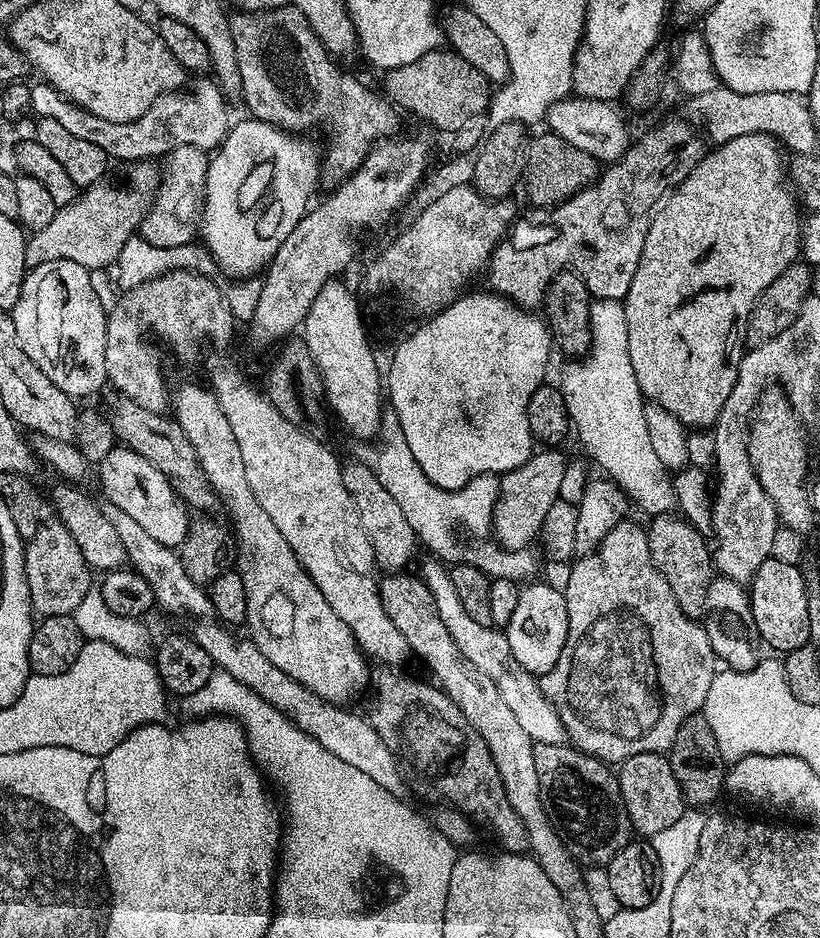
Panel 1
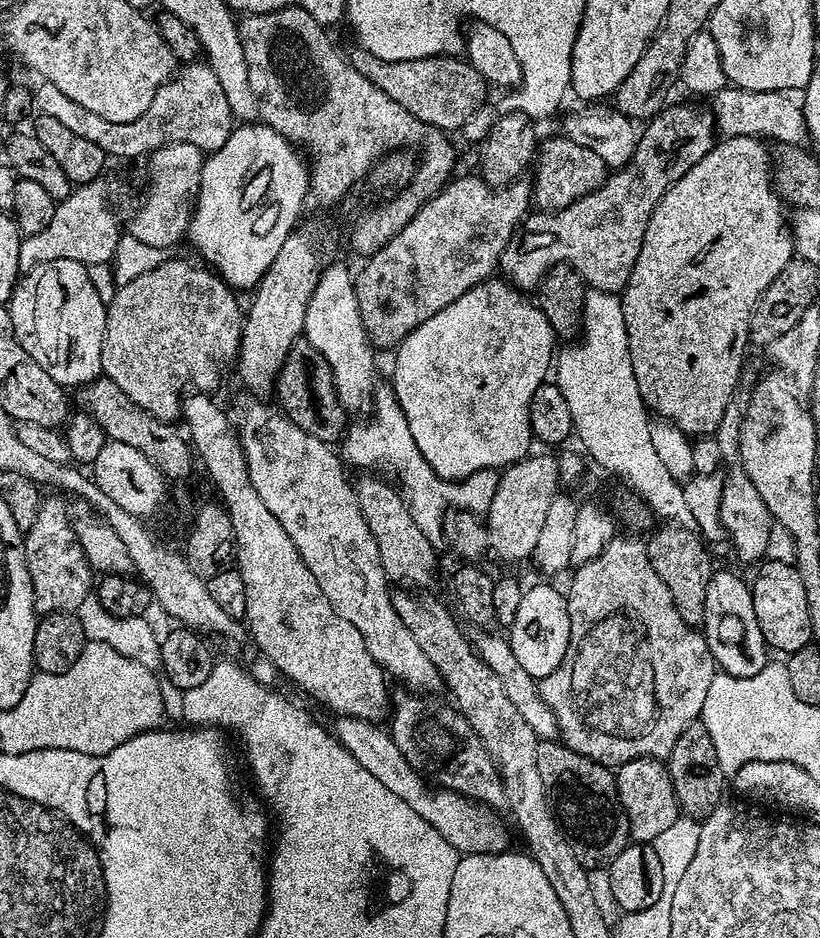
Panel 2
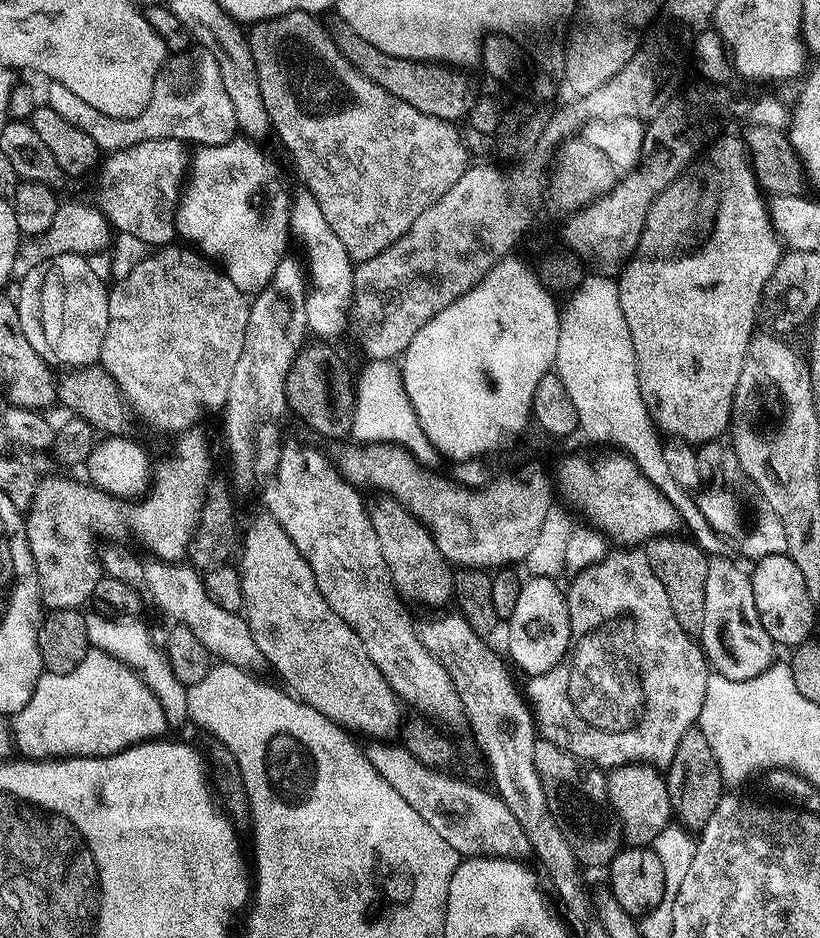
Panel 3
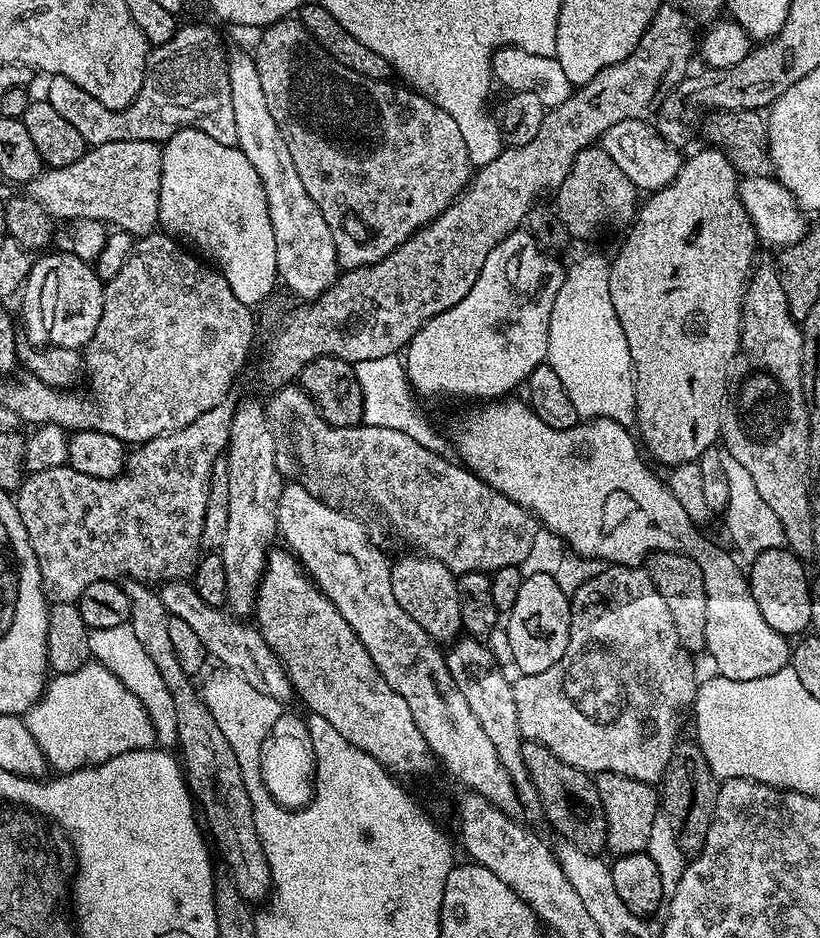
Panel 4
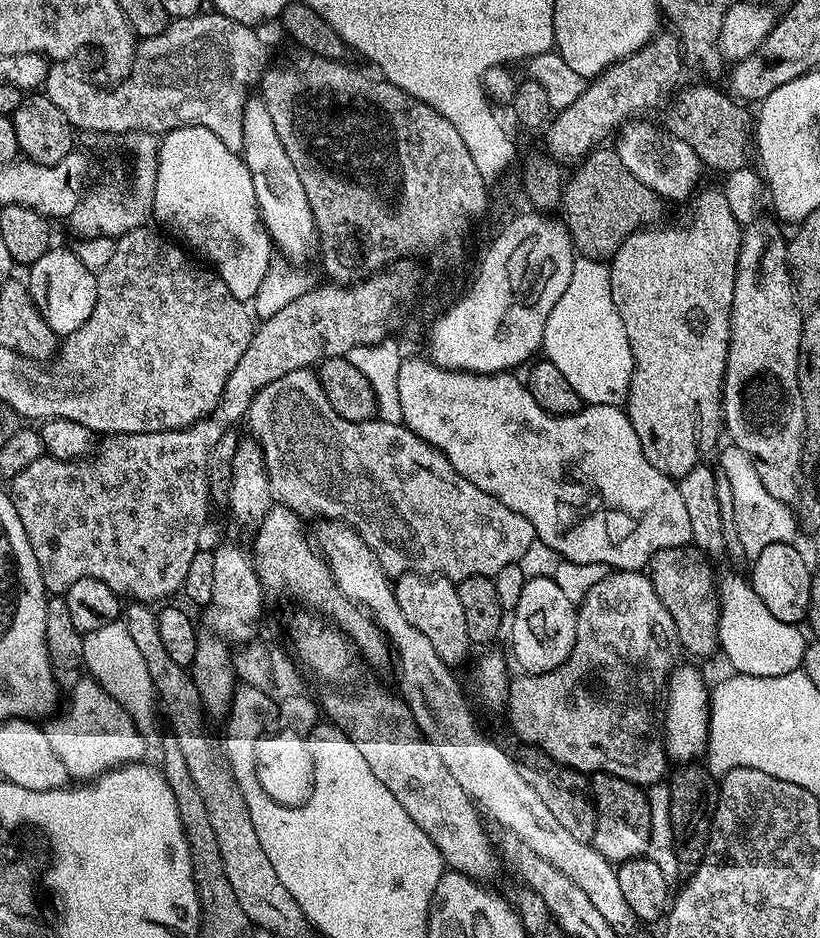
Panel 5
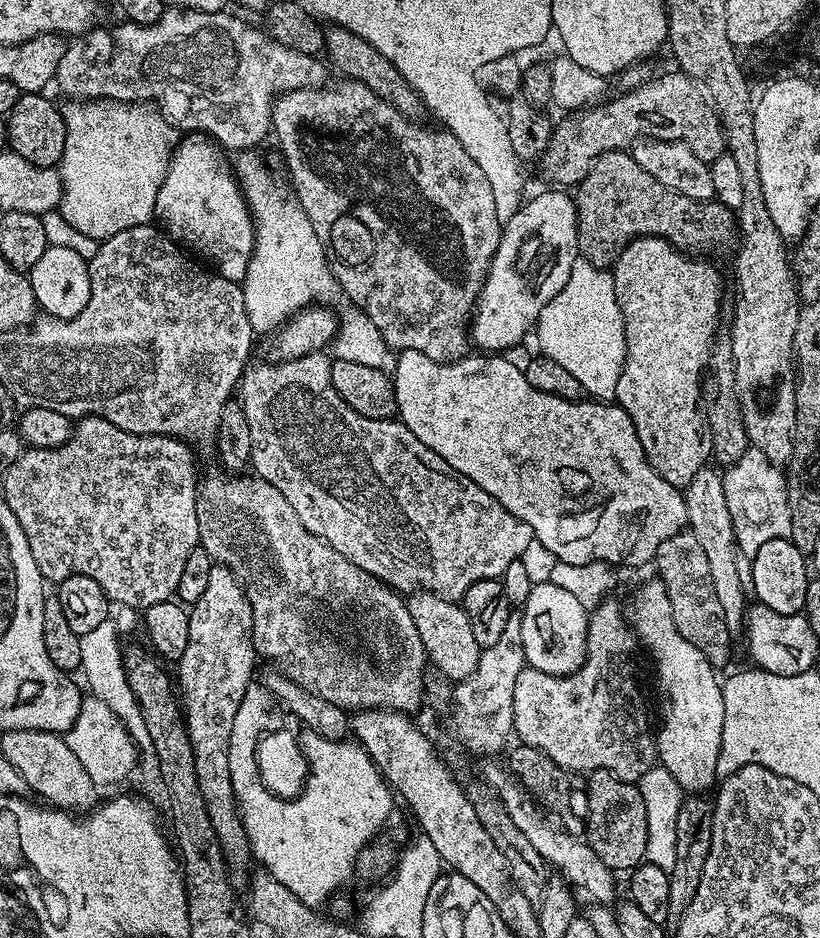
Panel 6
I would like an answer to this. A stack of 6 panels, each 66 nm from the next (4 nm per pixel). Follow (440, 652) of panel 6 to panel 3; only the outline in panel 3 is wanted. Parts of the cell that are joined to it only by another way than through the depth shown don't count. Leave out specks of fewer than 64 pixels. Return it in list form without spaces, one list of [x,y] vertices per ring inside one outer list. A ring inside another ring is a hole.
[[[390,498],[382,500],[378,508],[373,509],[370,519],[375,533],[378,534],[379,546],[382,547],[387,569],[390,570],[392,585],[401,599],[428,608],[436,608],[447,600],[449,603],[454,596],[454,568],[438,550],[427,528],[402,505]]]

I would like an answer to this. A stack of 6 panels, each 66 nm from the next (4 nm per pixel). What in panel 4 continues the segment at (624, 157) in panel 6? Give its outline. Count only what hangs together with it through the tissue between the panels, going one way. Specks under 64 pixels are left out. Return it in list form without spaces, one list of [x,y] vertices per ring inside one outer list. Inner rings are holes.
[[[593,146],[577,154],[574,166],[570,166],[570,174],[566,174],[560,187],[555,189],[554,196],[559,220],[577,241],[590,239],[607,224],[631,225],[638,211],[637,188],[630,182],[630,178],[626,178],[626,174],[622,174],[622,169],[602,146]]]

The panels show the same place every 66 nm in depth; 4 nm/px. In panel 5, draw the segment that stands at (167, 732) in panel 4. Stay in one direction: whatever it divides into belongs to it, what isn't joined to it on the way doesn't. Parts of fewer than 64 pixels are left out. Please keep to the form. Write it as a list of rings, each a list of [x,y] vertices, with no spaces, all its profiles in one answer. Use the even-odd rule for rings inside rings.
[[[122,620],[112,621],[106,626],[99,627],[96,631],[85,633],[83,638],[83,667],[97,683],[100,683],[111,697],[119,701],[123,708],[130,713],[136,728],[145,735],[150,736],[156,728],[156,714],[158,718],[158,708],[156,705],[155,688],[148,669],[146,669],[145,659],[138,651],[138,646],[131,638],[129,628]]]

